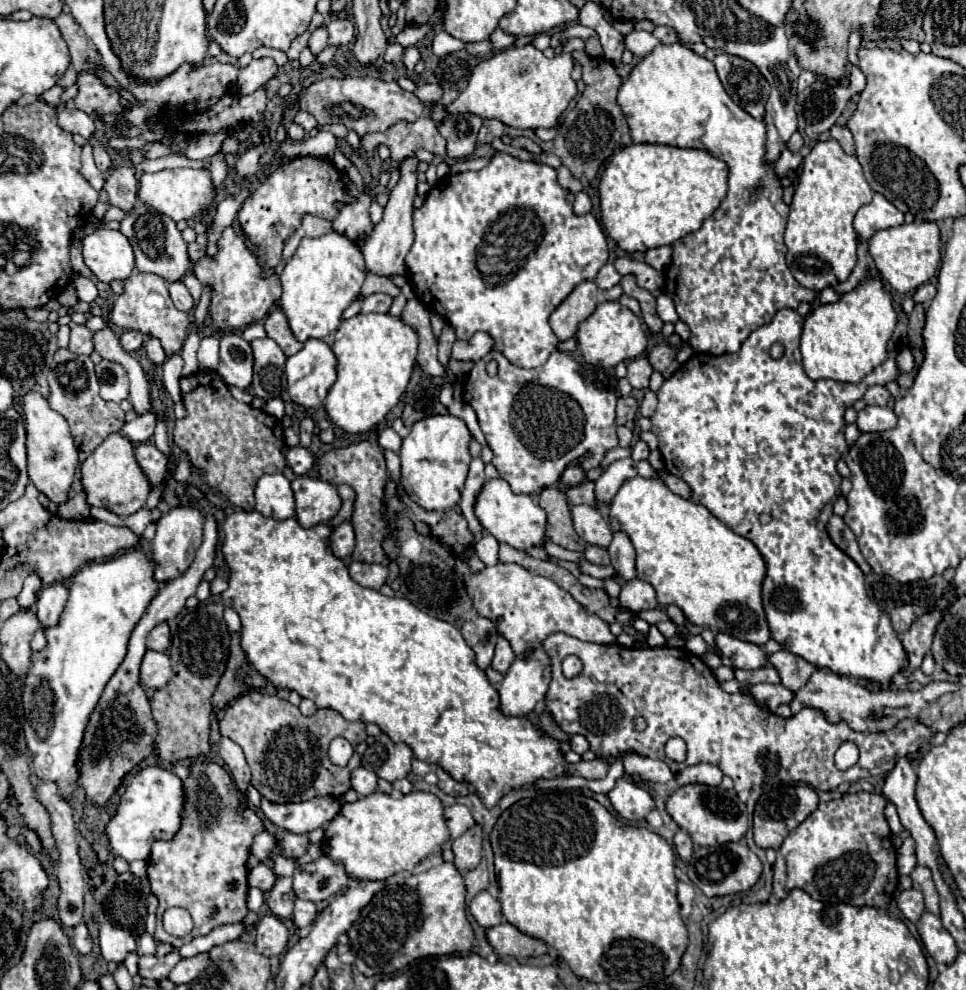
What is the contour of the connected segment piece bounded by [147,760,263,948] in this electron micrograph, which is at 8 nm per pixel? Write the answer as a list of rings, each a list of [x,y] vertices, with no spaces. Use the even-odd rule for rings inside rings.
[[[195,760],[191,776],[185,784],[185,816],[183,826],[171,842],[155,842],[149,858],[147,878],[153,894],[159,900],[157,906],[157,930],[155,940],[169,942],[175,948],[183,946],[187,938],[175,938],[163,930],[161,916],[171,906],[181,906],[193,916],[193,932],[189,938],[207,936],[211,930],[223,924],[243,922],[247,916],[247,856],[253,844],[253,836],[263,830],[259,816],[241,808],[241,794],[231,782],[227,770],[213,762]],[[217,908],[217,912],[213,912]]]

